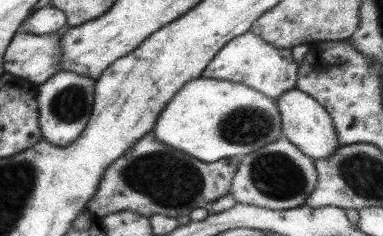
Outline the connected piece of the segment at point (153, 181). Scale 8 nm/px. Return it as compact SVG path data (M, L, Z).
M151 130L105 169L86 209L93 218L124 211L147 218L153 215L171 219L186 216L193 209L205 208L230 192L233 175L243 157L239 155L206 163L161 144Z

